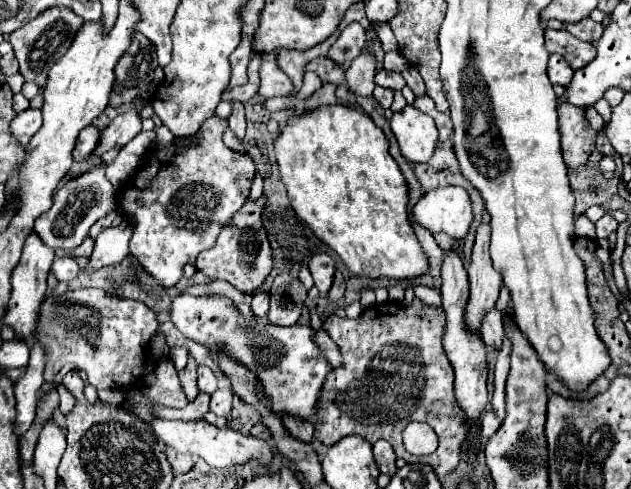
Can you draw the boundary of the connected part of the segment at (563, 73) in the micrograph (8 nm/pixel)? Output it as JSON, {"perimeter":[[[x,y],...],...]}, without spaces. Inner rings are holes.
{"perimeter":[[[550,55],[548,61],[548,79],[552,85],[568,85],[572,81],[574,71],[570,69],[570,65],[560,57],[560,55]]]}

